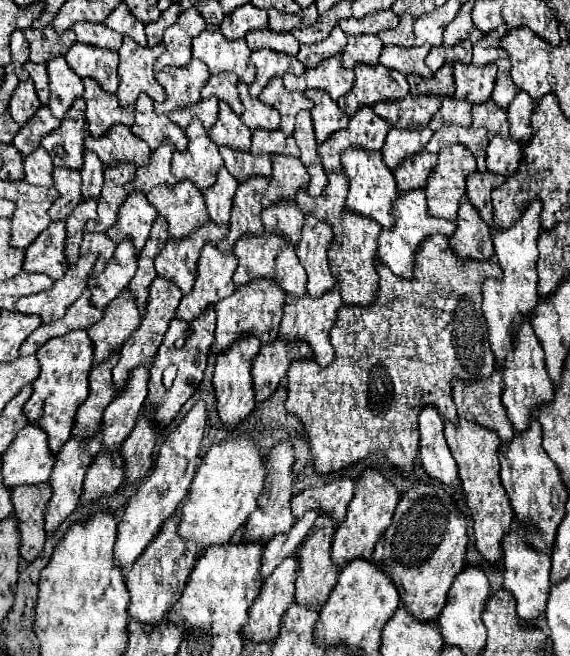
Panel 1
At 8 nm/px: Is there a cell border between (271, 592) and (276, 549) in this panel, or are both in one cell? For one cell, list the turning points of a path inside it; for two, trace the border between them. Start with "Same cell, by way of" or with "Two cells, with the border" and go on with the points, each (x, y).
Two cells, with the border (265, 579), (270, 574), (272, 574), (272, 572), (282, 563), (282, 560), (285, 560), (288, 556), (291, 556), (293, 553), (297, 553)

